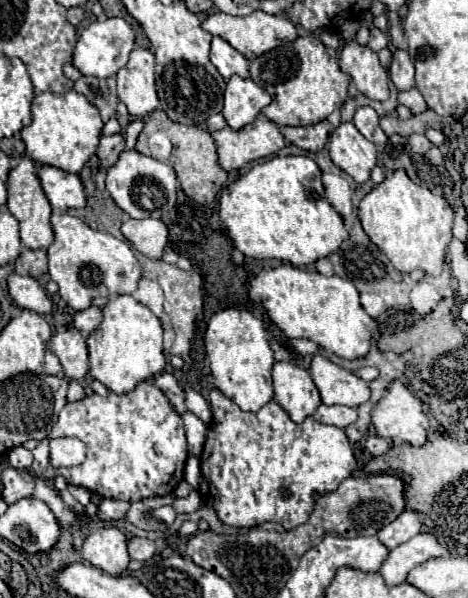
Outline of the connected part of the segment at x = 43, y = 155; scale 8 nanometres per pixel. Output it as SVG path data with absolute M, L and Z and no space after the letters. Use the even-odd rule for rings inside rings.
M75 91L63 95L39 93L33 99L31 115L31 125L21 131L27 155L41 165L53 165L67 173L79 173L83 165L89 161L89 157L97 151L99 133L103 129L103 121L97 115L97 109Z

